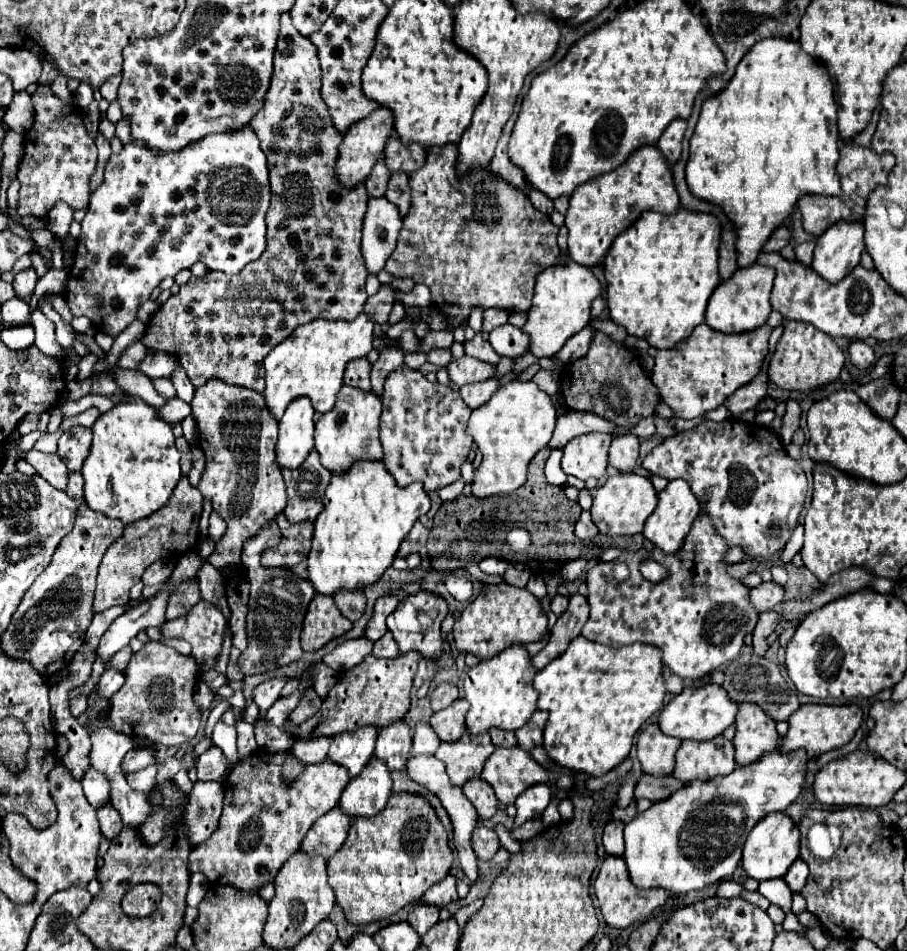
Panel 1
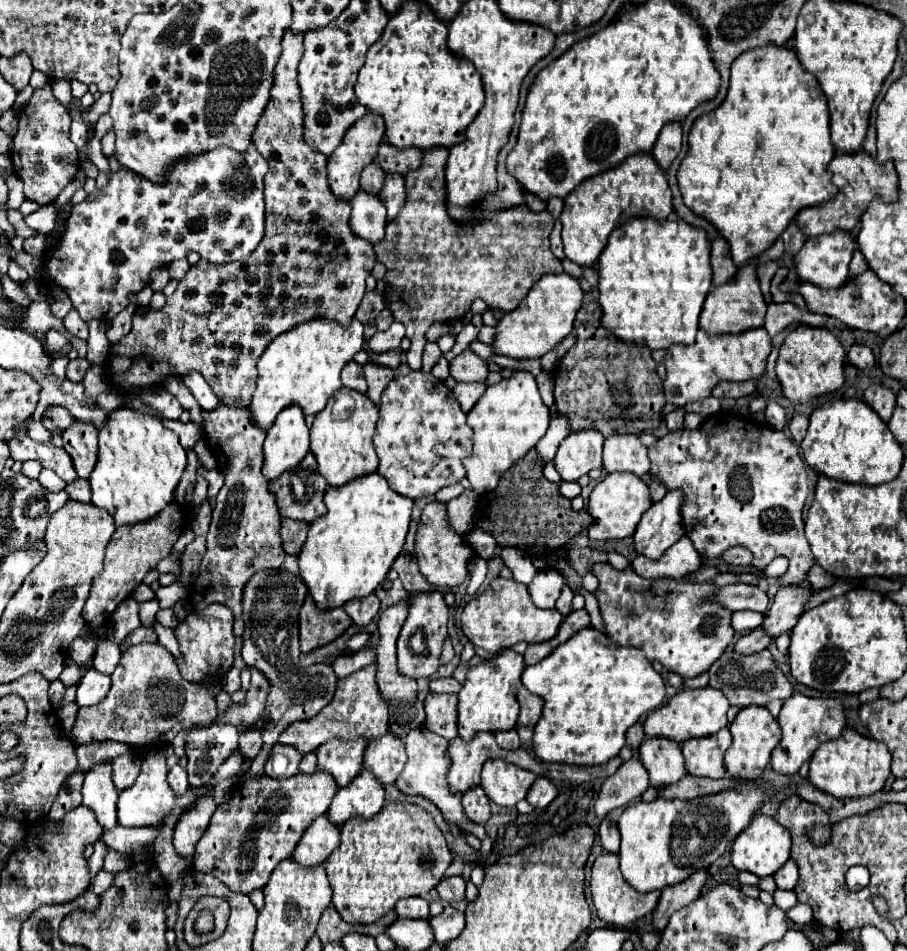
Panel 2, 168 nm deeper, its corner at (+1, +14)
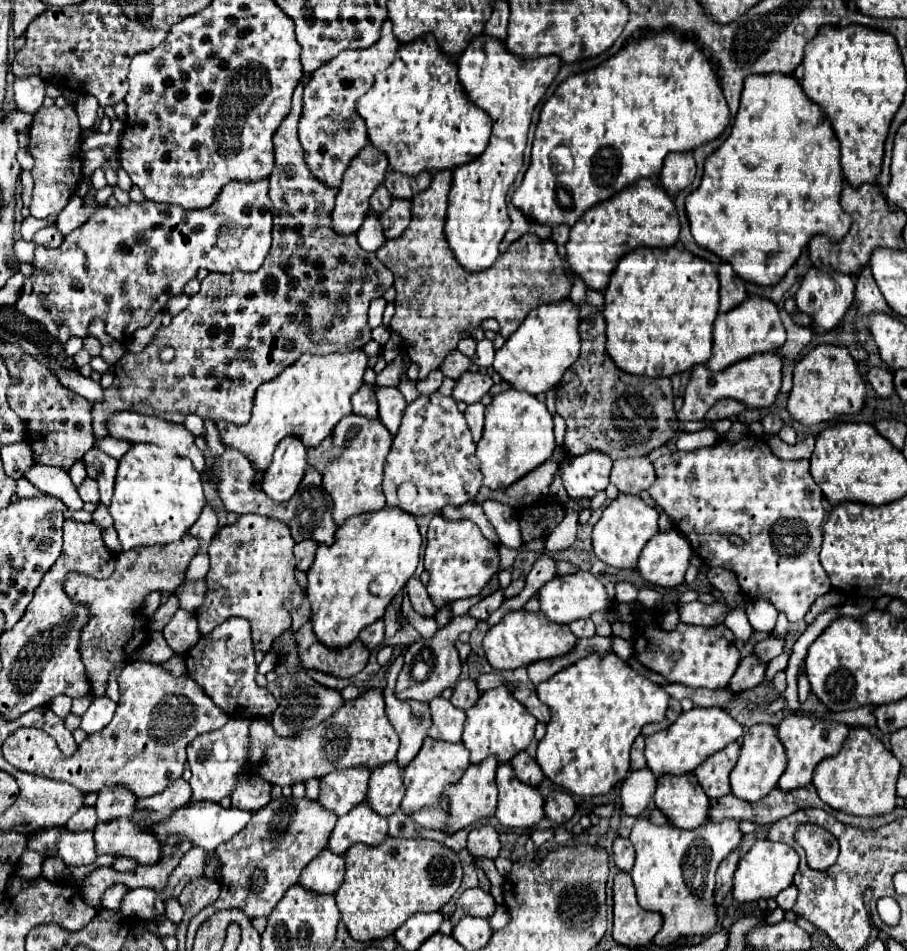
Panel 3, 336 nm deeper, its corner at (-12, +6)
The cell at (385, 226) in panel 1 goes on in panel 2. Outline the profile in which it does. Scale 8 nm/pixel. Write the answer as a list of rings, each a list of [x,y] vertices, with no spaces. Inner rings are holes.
[[[355,193],[351,199],[351,231],[371,243],[379,243],[383,239],[385,227],[387,227],[387,209],[383,209],[383,201],[379,201],[377,195],[369,193]]]

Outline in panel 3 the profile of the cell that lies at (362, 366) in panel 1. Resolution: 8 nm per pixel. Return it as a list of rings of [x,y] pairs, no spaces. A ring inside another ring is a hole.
[[[370,385],[360,387],[360,391],[352,397],[352,413],[368,417],[368,419],[378,417],[378,403],[376,403],[374,387],[370,387]]]

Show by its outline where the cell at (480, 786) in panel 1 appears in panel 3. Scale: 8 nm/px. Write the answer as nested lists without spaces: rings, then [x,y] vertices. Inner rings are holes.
[[[482,825],[480,829],[470,831],[466,851],[470,853],[472,859],[482,859],[482,857],[496,859],[498,851],[500,851],[500,839],[498,839],[498,833],[494,831],[494,827]]]

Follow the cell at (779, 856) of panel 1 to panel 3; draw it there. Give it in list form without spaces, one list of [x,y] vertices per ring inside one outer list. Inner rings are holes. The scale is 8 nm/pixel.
[[[760,839],[754,843],[754,847],[740,859],[738,869],[734,873],[734,885],[732,885],[732,897],[738,903],[752,903],[758,899],[772,899],[780,891],[792,885],[792,877],[798,869],[798,853],[784,845],[774,843],[768,839]]]

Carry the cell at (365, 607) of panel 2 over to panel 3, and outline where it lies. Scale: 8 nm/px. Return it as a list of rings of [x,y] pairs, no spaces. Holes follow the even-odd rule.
[[[376,621],[368,629],[364,629],[358,639],[364,641],[364,647],[370,649],[370,651],[376,649],[376,647],[380,647],[382,641],[384,641],[384,621]]]

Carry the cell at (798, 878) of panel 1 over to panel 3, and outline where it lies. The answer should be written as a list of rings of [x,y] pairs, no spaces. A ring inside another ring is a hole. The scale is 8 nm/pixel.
[[[790,885],[790,887],[788,887],[788,889],[784,889],[782,893],[778,893],[776,903],[778,903],[778,907],[780,907],[780,909],[790,911],[790,909],[794,907],[794,903],[796,903],[796,897],[798,897],[798,889],[796,889],[794,885]]]

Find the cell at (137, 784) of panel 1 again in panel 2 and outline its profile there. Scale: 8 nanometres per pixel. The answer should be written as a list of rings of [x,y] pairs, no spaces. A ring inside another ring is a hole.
[[[119,755],[113,761],[113,783],[117,789],[127,789],[135,783],[141,771],[141,761],[135,755]]]

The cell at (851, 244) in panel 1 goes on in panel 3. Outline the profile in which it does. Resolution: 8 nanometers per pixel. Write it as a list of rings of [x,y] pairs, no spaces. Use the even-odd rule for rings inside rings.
[[[814,267],[808,269],[808,275],[802,279],[800,289],[796,291],[796,307],[800,309],[800,313],[808,315],[812,319],[810,327],[816,335],[824,335],[832,329],[836,329],[842,321],[842,317],[846,315],[846,311],[852,307],[854,301],[854,277],[852,275],[844,275],[844,273],[822,273]]]

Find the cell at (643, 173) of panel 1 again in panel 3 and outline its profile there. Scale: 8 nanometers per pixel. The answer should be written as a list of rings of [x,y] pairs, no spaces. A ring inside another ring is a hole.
[[[640,179],[612,199],[588,209],[578,219],[570,229],[566,255],[572,273],[578,275],[588,289],[604,291],[620,257],[638,247],[674,247],[678,243],[678,233],[680,221],[670,195],[664,193],[656,179]]]

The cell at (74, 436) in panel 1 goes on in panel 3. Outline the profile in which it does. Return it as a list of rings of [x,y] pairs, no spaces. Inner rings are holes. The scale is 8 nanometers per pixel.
[[[92,447],[84,455],[84,465],[88,471],[88,477],[94,479],[100,487],[100,503],[104,507],[110,505],[112,501],[112,491],[114,491],[114,479],[116,479],[116,465],[118,461],[106,455],[102,449]]]

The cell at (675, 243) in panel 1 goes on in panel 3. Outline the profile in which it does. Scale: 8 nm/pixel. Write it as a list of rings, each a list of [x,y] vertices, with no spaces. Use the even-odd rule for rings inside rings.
[[[640,247],[636,251],[630,251],[628,255],[624,255],[620,259],[620,263],[614,269],[610,283],[604,291],[604,311],[602,311],[602,315],[606,319],[606,353],[612,357],[616,367],[620,367],[626,373],[640,375],[640,377],[672,377],[674,373],[682,373],[682,371],[692,369],[694,365],[706,363],[712,355],[712,325],[714,325],[714,319],[718,315],[718,287],[720,285],[718,285],[714,265],[704,261],[704,259],[690,255],[682,247],[670,247],[670,249],[644,249],[644,247]]]

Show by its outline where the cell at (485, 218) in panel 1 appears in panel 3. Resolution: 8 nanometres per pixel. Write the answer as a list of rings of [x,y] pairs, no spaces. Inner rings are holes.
[[[436,171],[432,175],[432,183],[424,193],[412,197],[412,221],[406,231],[394,239],[386,241],[378,251],[376,257],[394,273],[394,289],[396,289],[396,313],[390,323],[390,331],[396,333],[404,343],[402,351],[410,357],[412,363],[418,365],[418,379],[424,379],[430,371],[438,369],[444,357],[456,349],[460,339],[470,337],[472,329],[480,327],[484,319],[496,319],[500,323],[500,335],[508,339],[526,315],[546,303],[562,301],[570,295],[570,281],[562,269],[562,261],[556,251],[554,241],[542,241],[536,235],[524,235],[514,241],[506,253],[498,257],[498,261],[480,273],[468,273],[460,269],[454,259],[454,253],[444,243],[444,221],[446,221],[446,201],[452,183],[452,171]]]

